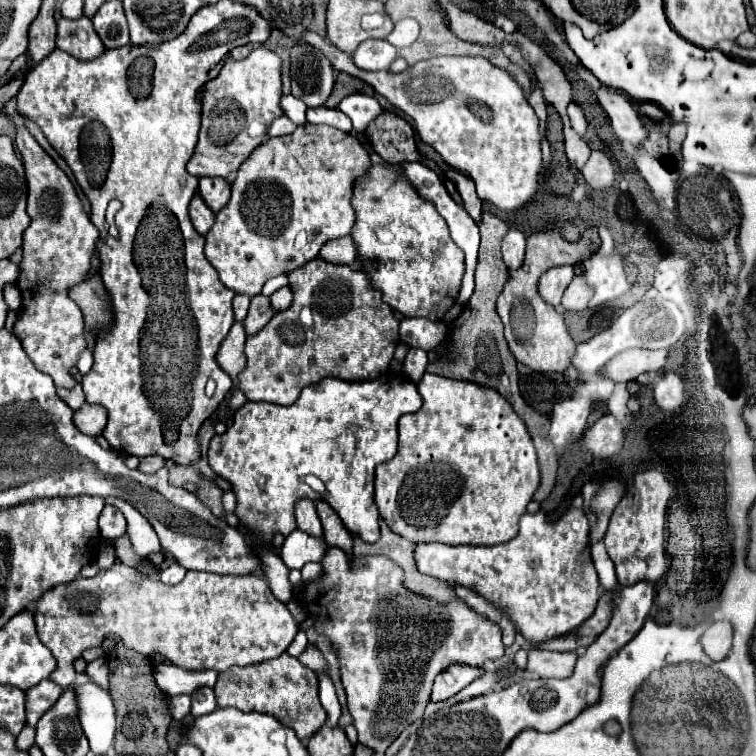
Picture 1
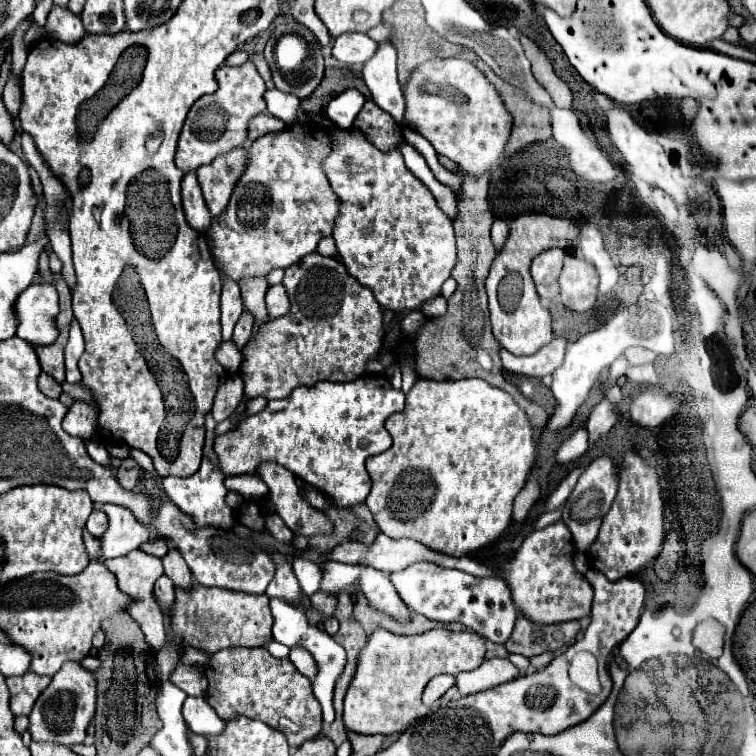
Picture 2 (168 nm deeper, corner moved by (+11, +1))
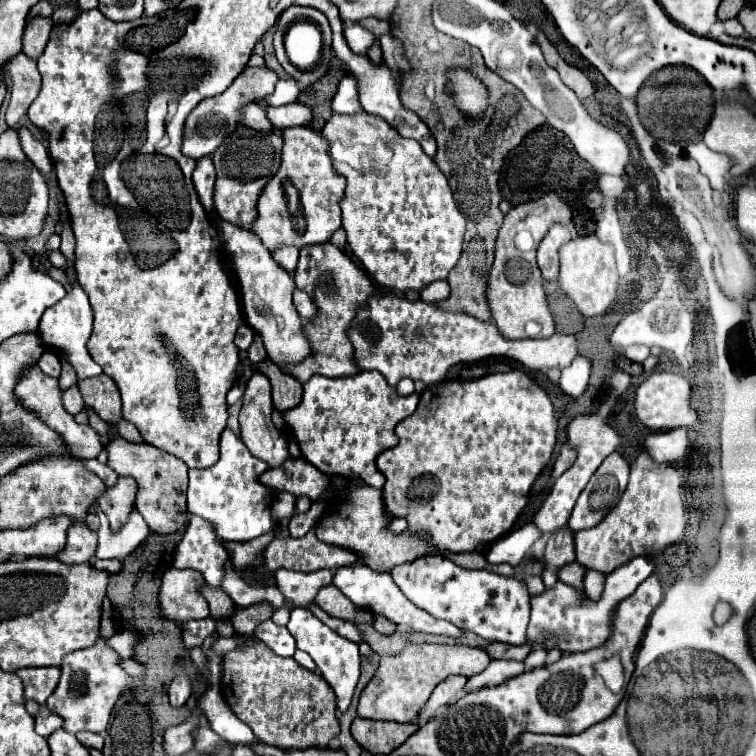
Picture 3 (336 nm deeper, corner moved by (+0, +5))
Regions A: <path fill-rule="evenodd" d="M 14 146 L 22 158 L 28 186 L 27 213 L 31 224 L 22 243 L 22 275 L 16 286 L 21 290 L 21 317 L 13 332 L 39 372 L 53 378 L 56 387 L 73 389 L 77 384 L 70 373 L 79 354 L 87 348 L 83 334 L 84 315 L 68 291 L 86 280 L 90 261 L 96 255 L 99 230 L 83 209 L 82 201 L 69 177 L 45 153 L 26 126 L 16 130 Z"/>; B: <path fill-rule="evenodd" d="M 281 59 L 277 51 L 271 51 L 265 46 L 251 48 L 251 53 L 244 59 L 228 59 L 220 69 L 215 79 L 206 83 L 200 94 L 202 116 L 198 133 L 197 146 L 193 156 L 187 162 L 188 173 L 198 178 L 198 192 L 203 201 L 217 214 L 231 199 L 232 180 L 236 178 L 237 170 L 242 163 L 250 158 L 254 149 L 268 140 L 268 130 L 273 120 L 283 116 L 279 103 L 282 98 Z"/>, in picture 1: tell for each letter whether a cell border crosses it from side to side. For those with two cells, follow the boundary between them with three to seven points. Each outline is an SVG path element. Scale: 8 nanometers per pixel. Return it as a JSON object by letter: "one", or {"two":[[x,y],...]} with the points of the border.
{"A":"one","B":{"two":[[198,178],[222,177],[230,181]]}}

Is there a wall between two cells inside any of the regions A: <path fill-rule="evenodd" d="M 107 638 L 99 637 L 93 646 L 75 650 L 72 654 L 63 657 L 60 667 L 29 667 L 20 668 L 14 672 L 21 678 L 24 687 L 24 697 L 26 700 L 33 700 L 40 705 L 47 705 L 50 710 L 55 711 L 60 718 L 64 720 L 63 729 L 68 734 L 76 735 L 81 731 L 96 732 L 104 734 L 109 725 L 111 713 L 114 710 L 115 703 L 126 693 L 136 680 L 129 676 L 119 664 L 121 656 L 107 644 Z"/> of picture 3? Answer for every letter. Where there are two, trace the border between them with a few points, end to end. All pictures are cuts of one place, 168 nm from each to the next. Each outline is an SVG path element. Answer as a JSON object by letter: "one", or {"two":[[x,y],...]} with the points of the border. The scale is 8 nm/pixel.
{"A":{"two":[[60,666],[59,679],[45,700],[46,704]]}}

